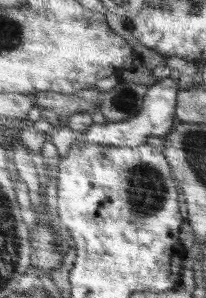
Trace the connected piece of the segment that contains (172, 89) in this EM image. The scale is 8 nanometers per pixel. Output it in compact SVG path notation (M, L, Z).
M170 77L158 80L148 86L141 111L137 115L123 121L107 122L106 124L91 124L81 135L81 140L87 143L103 144L108 146L137 147L146 143L148 137L163 137L172 129L173 119L176 115L176 97L180 93L177 81Z

